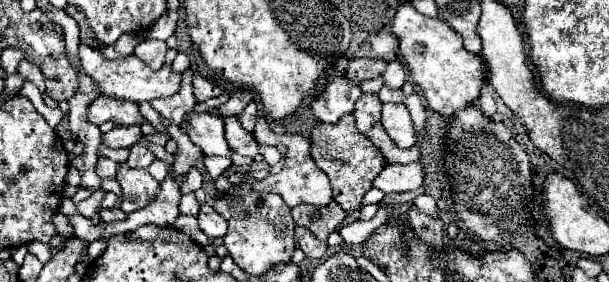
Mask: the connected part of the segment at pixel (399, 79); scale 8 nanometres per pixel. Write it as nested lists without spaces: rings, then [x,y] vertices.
[[[390,61],[386,71],[384,71],[384,85],[388,85],[390,89],[400,89],[406,81],[406,73],[404,67],[398,61]]]

